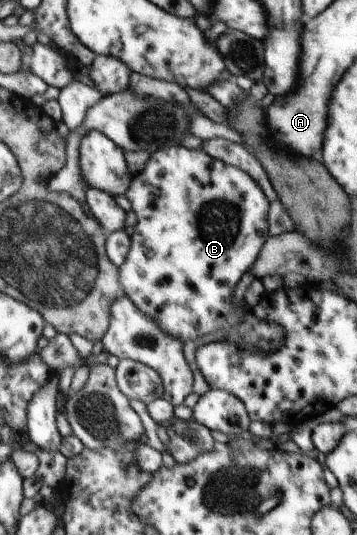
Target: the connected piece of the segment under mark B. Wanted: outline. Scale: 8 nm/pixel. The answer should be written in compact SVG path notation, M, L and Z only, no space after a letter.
M185 146L166 147L160 149L150 155L144 170L132 177L129 189L124 193L126 199L130 202L132 210L137 218L137 225L130 231L130 246L125 259L125 263L119 266L120 283L124 287L125 296L132 300L149 319L157 320L157 323L169 333L173 339L180 340L181 343L188 341L196 341L204 335L212 333L212 331L224 331L224 339L228 344L237 344L238 348L253 348L257 351L270 351L270 349L278 349L284 343L284 331L282 325L277 322L264 321L252 315L252 309L244 307L244 305L234 305L232 301L232 293L236 283L240 281L240 277L252 267L252 263L256 257L260 257L260 247L264 247L268 241L268 197L262 193L264 189L256 185L256 181L252 181L253 177L247 175L240 168L230 166L221 160L213 159L212 156L200 150L187 149Z

